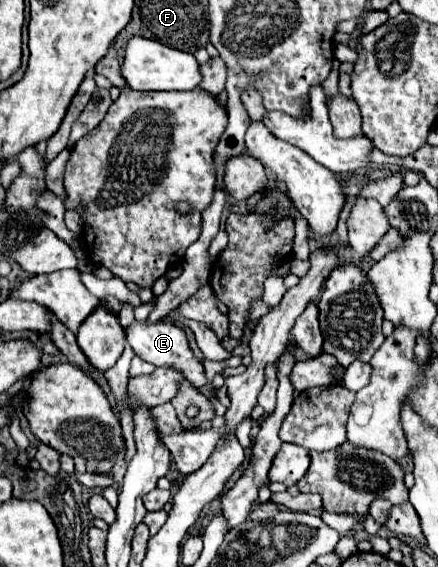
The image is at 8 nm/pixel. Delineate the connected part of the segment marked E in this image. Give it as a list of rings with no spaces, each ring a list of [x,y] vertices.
[[[147,319],[145,321],[133,321],[133,325],[127,327],[127,345],[135,351],[135,355],[139,355],[141,359],[153,363],[153,365],[171,365],[175,369],[179,369],[185,379],[189,379],[197,391],[201,391],[203,395],[211,395],[213,393],[213,385],[209,385],[205,381],[205,373],[203,373],[203,365],[199,363],[199,359],[193,355],[193,351],[189,349],[189,343],[187,343],[187,337],[185,337],[185,331],[175,325],[175,323],[167,323],[167,321],[157,321],[157,323],[149,323]]]

